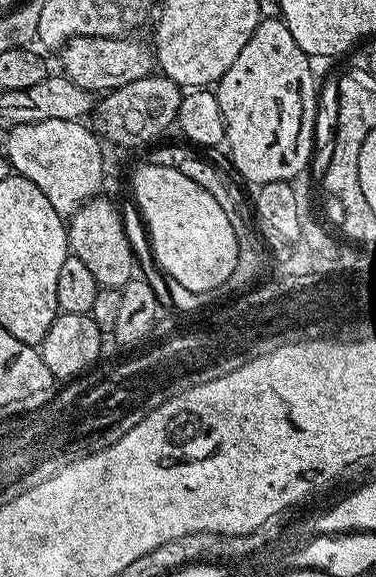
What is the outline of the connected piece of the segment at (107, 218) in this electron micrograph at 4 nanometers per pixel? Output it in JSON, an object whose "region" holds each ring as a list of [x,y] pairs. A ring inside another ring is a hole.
{"region":[[[97,196],[78,207],[67,219],[68,249],[71,257],[82,260],[94,275],[94,280],[106,290],[120,290],[134,278],[132,269],[136,258],[132,255],[132,242],[124,227],[124,218],[116,211],[116,206],[105,196]]]}

